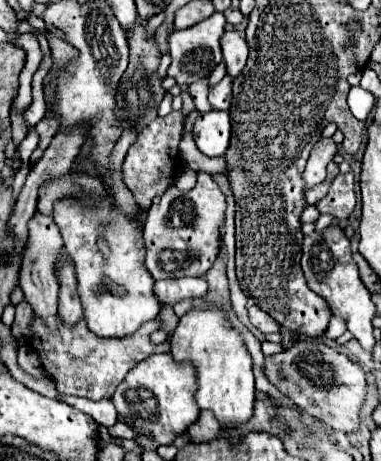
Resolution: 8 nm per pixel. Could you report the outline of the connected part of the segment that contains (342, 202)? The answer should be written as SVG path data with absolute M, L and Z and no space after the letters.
M352 171L350 173L340 173L332 181L328 195L322 201L318 201L316 207L320 209L320 213L330 213L336 219L350 217L350 213L354 211L354 205L356 205L354 183Z

